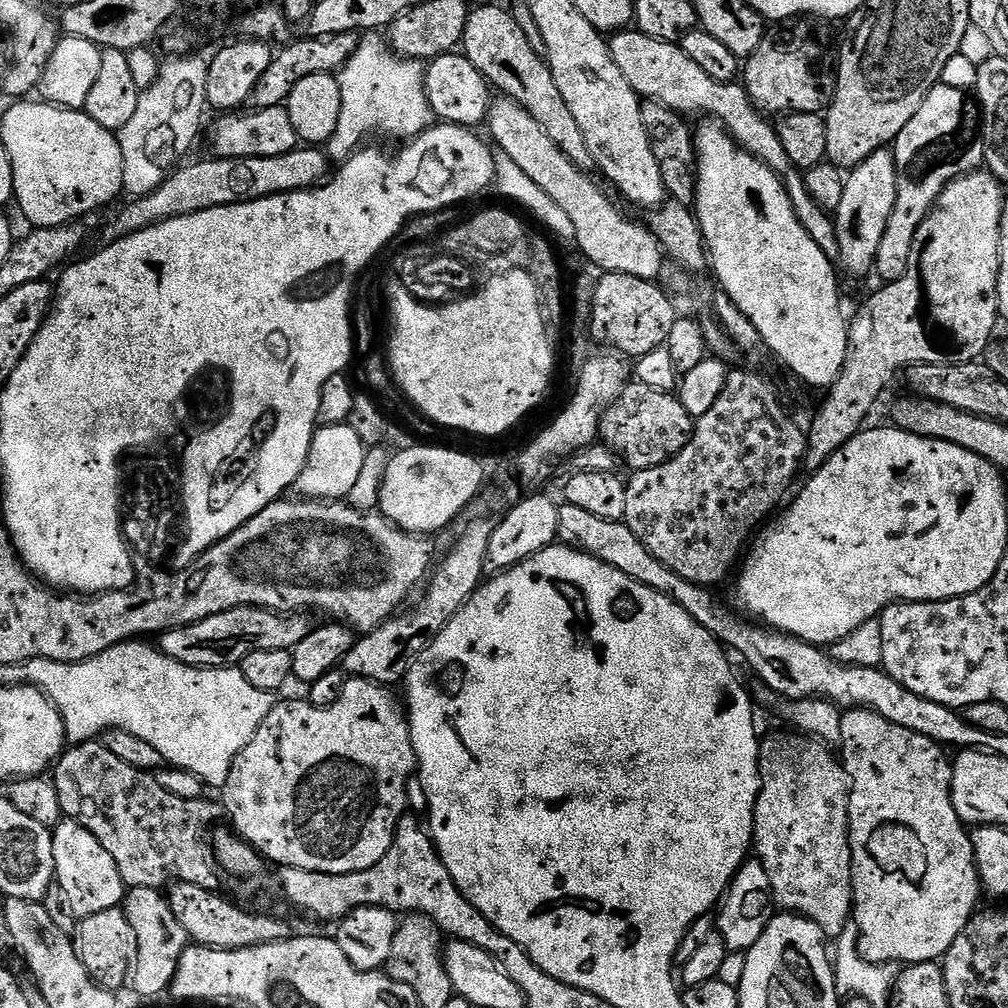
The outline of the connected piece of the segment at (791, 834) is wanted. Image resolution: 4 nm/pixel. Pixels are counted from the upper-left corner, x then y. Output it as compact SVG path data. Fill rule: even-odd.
M780 732L777 736L764 736L760 741L760 793L756 799L756 821L754 822L754 856L766 870L772 887L772 898L785 913L804 916L812 920L823 930L825 937L840 936L844 927L849 927L850 917L854 912L852 903L852 851L850 850L850 838L848 837L848 807L850 806L850 781L848 771L844 768L841 757L836 756L831 747L819 740L805 734L792 734L787 736Z

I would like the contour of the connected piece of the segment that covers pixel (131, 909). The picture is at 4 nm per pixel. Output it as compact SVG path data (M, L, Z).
M128 888L122 905L126 918L130 918L130 927L134 929L134 938L138 938L136 963L130 973L131 987L136 987L140 996L160 996L172 987L178 962L190 941L182 922L174 918L167 899L154 888Z

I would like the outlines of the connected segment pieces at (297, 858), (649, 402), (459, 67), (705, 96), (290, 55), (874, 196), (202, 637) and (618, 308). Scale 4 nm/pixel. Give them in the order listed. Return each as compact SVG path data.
M359 678L345 679L342 694L330 706L314 706L307 699L281 699L266 714L262 726L258 726L258 734L250 738L250 742L234 758L230 766L230 778L226 778L222 789L222 808L232 819L231 827L243 836L265 861L273 860L280 868L297 868L298 870L314 870L322 874L350 874L358 870L370 870L374 862L378 862L390 850L390 842L396 837L398 822L406 815L404 808L408 804L408 775L417 771L416 755L410 738L410 726L405 709L391 696L389 689L383 684L376 684L372 680Z
M628 382L616 401L602 414L598 436L603 447L615 452L623 463L625 460L632 472L641 472L654 466L662 466L670 457L678 455L686 446L686 442L690 442L693 427L694 418L686 414L686 406L682 406L679 395L650 390L650 386Z
M456 50L427 61L424 70L424 89L432 107L432 115L437 121L456 124L459 128L469 130L475 129L475 124L483 125L487 121L488 106L494 99L488 79L476 69L474 62L470 62Z
M635 30L615 33L608 40L608 48L612 51L614 62L618 62L618 70L626 74L630 86L637 96L646 100L657 100L668 108L681 114L688 112L705 112L705 117L715 118L727 128L740 147L746 149L751 156L756 156L777 174L793 171L786 150L782 150L782 142L776 133L776 124L764 114L757 112L750 102L748 92L743 83L723 84L714 82L706 70L702 70L690 58L686 58L679 43L671 44L665 40L655 40Z
M343 32L327 38L307 39L293 39L273 55L266 74L258 78L258 86L254 86L252 91L250 104L253 109L281 107L287 101L290 90L294 90L294 86L298 86L302 78L310 78L310 74L339 73L344 63L350 58L350 54L354 54L354 50L360 44L360 36L355 32Z
M881 150L870 154L866 162L847 173L842 190L842 202L838 202L834 213L836 225L836 251L840 256L838 268L848 276L864 276L876 267L878 242L886 234L890 214L896 201L896 163L891 151Z
M242 606L241 608L231 608L222 614L214 614L210 618L202 618L202 622L194 622L190 626L175 628L163 633L159 637L158 647L161 652L165 652L170 658L174 658L183 664L192 664L195 668L227 668L238 666L250 654L258 650L290 650L306 638L318 627L318 620L315 615L303 612L272 612L268 608L251 608Z
M605 272L597 283L592 304L591 339L612 344L615 351L628 358L650 354L650 350L665 347L678 312L672 305L673 297L660 289L659 283L634 278L630 274Z

